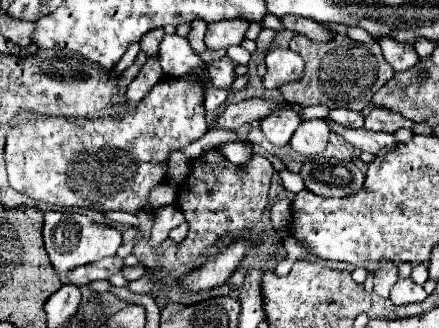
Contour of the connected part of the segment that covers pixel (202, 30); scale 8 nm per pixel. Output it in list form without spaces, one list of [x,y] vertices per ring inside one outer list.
[[[195,19],[191,22],[191,30],[187,35],[187,39],[193,41],[193,50],[195,50],[197,54],[201,54],[203,50],[207,49],[204,42],[206,30],[207,23],[203,20]]]

